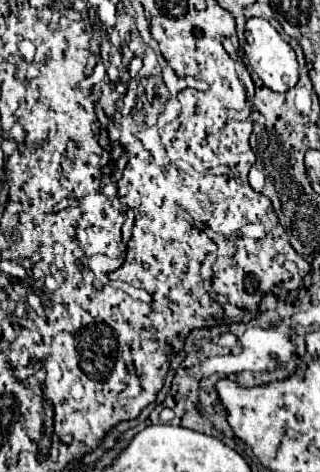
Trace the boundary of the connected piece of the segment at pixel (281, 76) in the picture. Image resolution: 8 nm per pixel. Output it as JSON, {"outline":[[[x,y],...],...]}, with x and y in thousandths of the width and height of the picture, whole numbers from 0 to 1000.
{"outline":[[[781,38],[769,47],[769,123],[794,153],[819,165],[819,174],[856,195],[894,195],[931,174],[931,131],[913,97],[850,59],[850,51],[825,38]]]}

